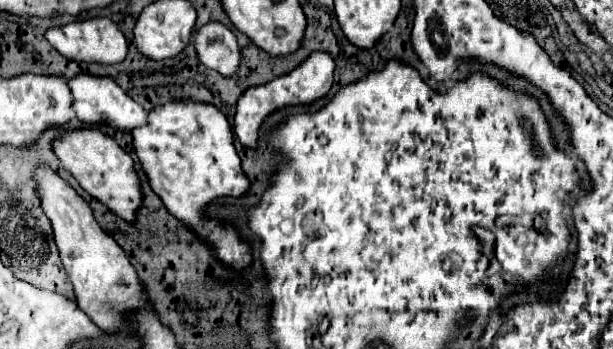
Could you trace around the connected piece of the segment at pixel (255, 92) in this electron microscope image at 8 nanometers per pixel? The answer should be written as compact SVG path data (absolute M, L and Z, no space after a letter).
M315 50L315 52L309 54L307 60L303 60L289 74L277 76L275 80L271 80L267 84L247 88L237 100L237 110L235 110L235 118L233 118L233 132L237 134L237 138L245 146L255 148L257 130L259 130L263 118L277 108L283 108L283 106L289 106L289 104L311 104L313 100L325 96L329 92L331 84L333 84L333 68L335 68L333 56L325 50Z

